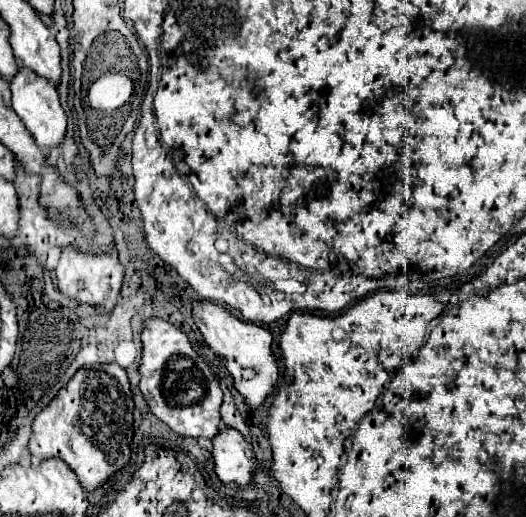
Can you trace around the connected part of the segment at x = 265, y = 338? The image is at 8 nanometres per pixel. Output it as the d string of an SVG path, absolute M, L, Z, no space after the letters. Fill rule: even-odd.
M194 300L192 302L192 318L200 328L206 344L222 358L224 366L234 378L236 390L244 396L250 410L256 410L266 396L272 392L278 380L278 364L272 354L272 334L258 324L242 322L234 314L230 314L224 306L210 300Z

